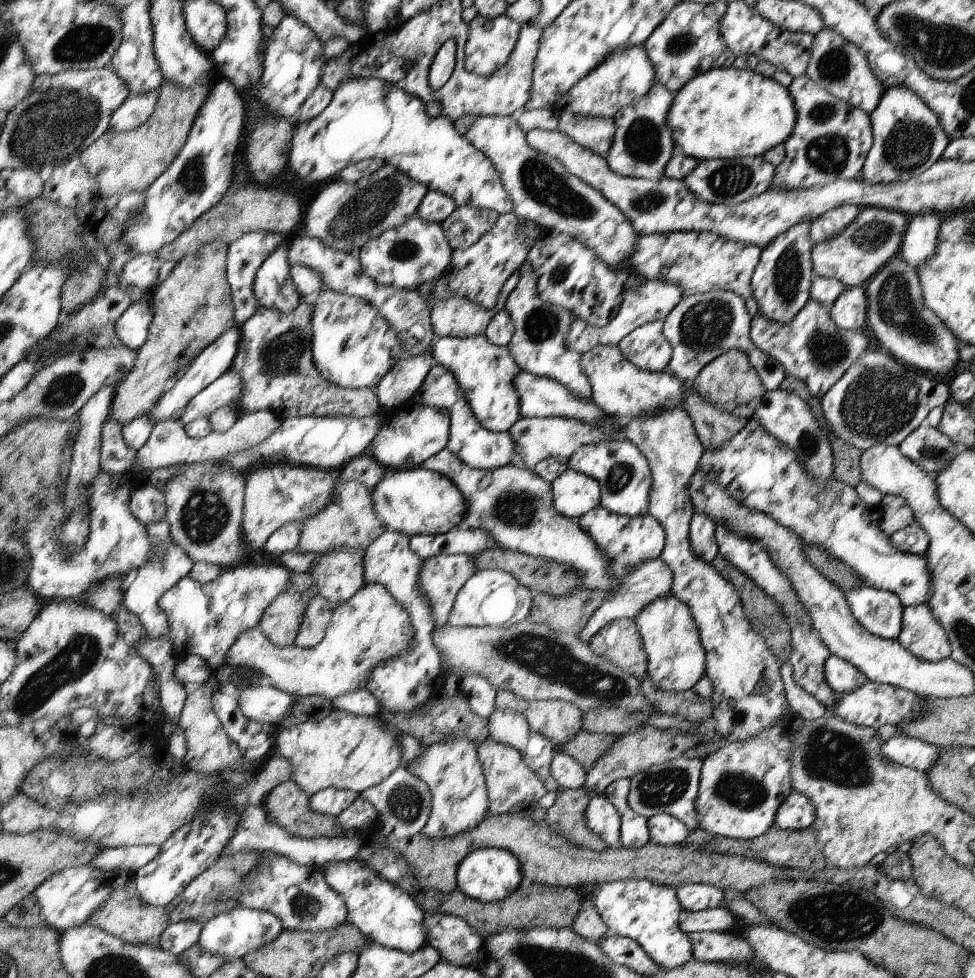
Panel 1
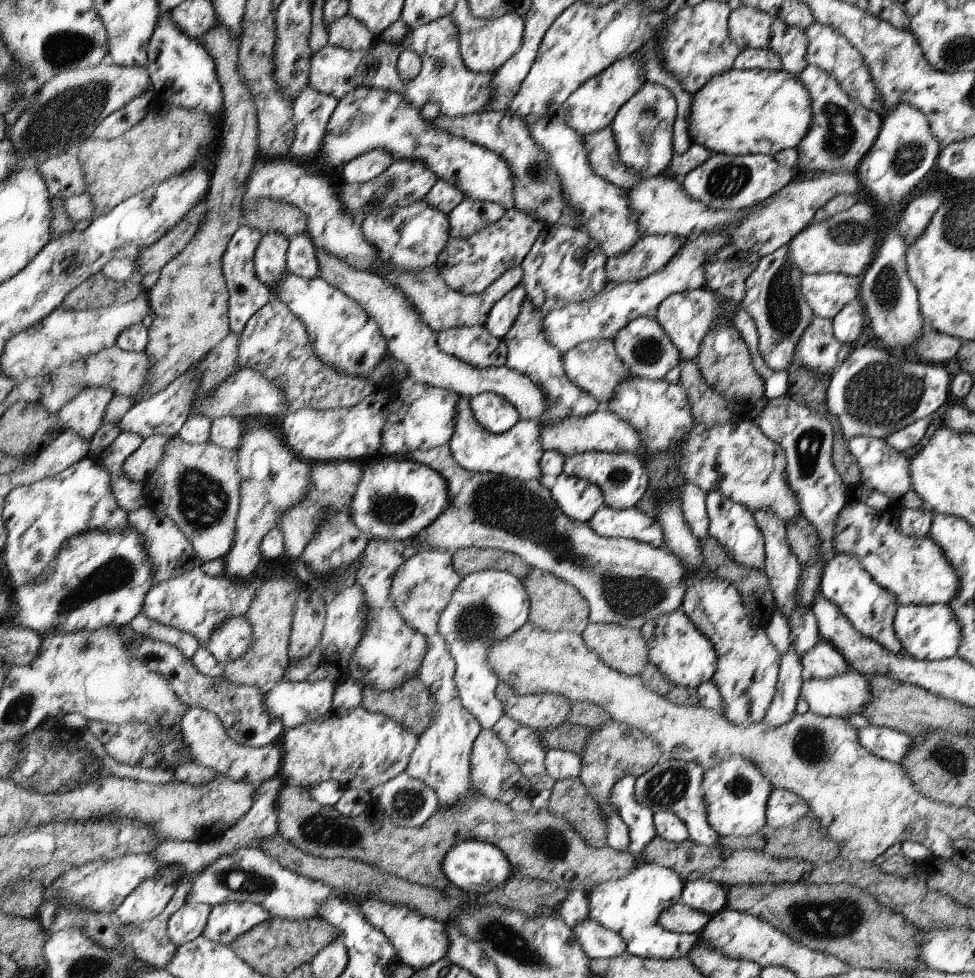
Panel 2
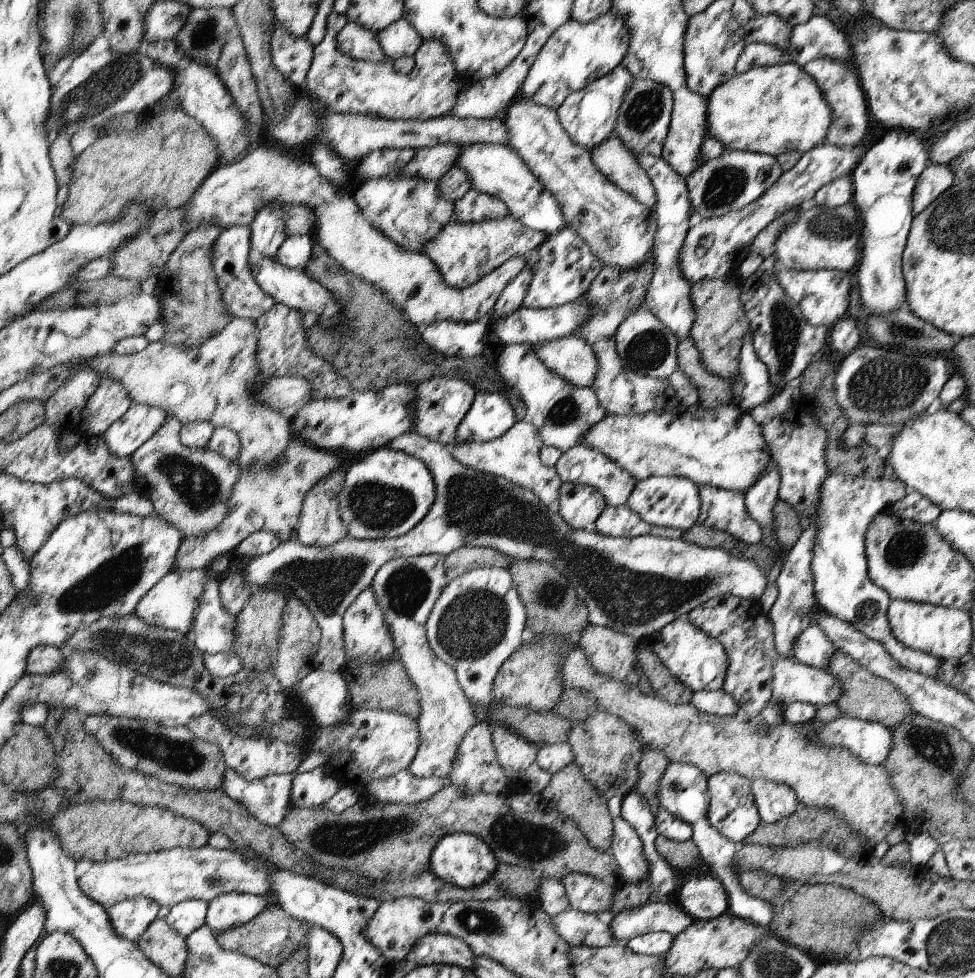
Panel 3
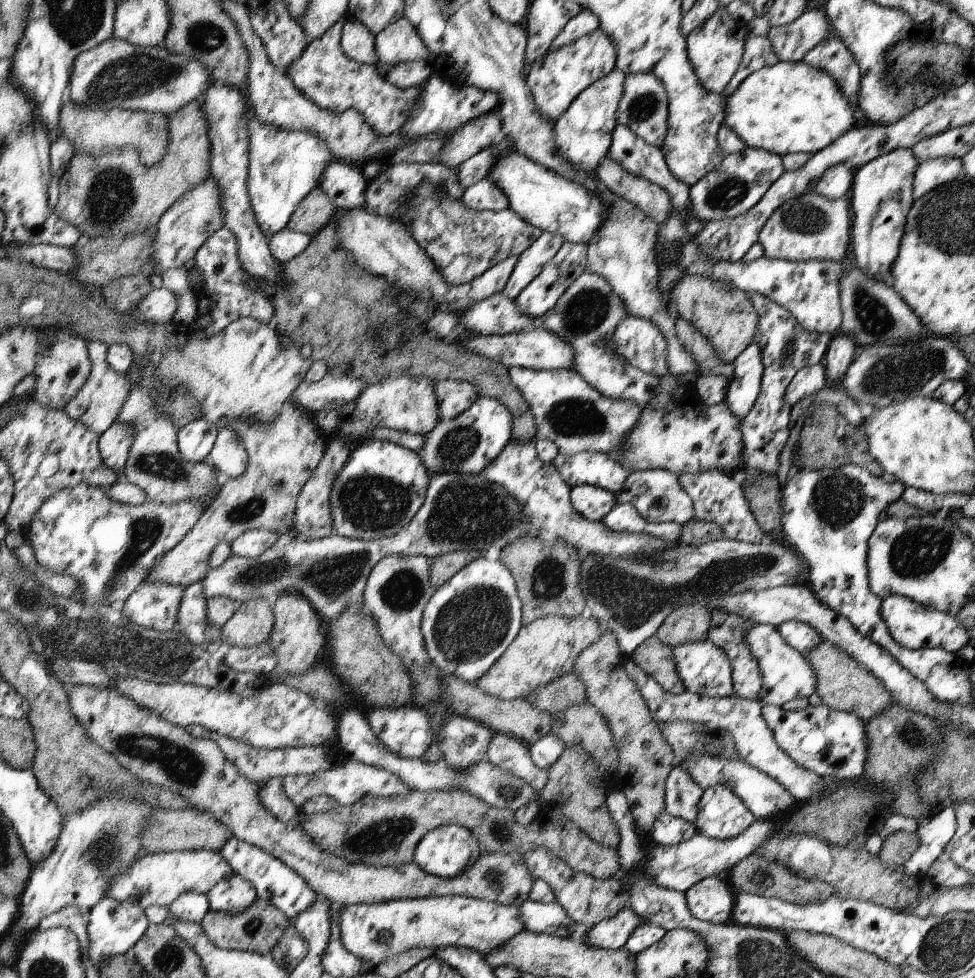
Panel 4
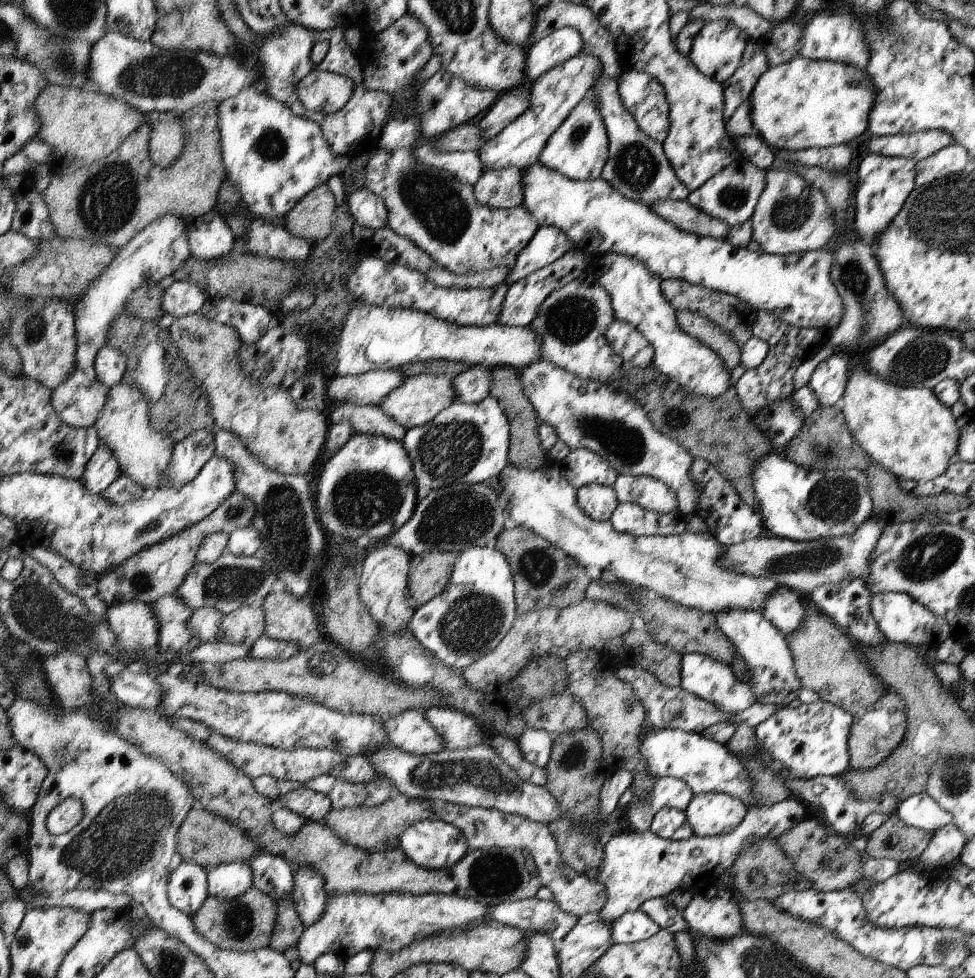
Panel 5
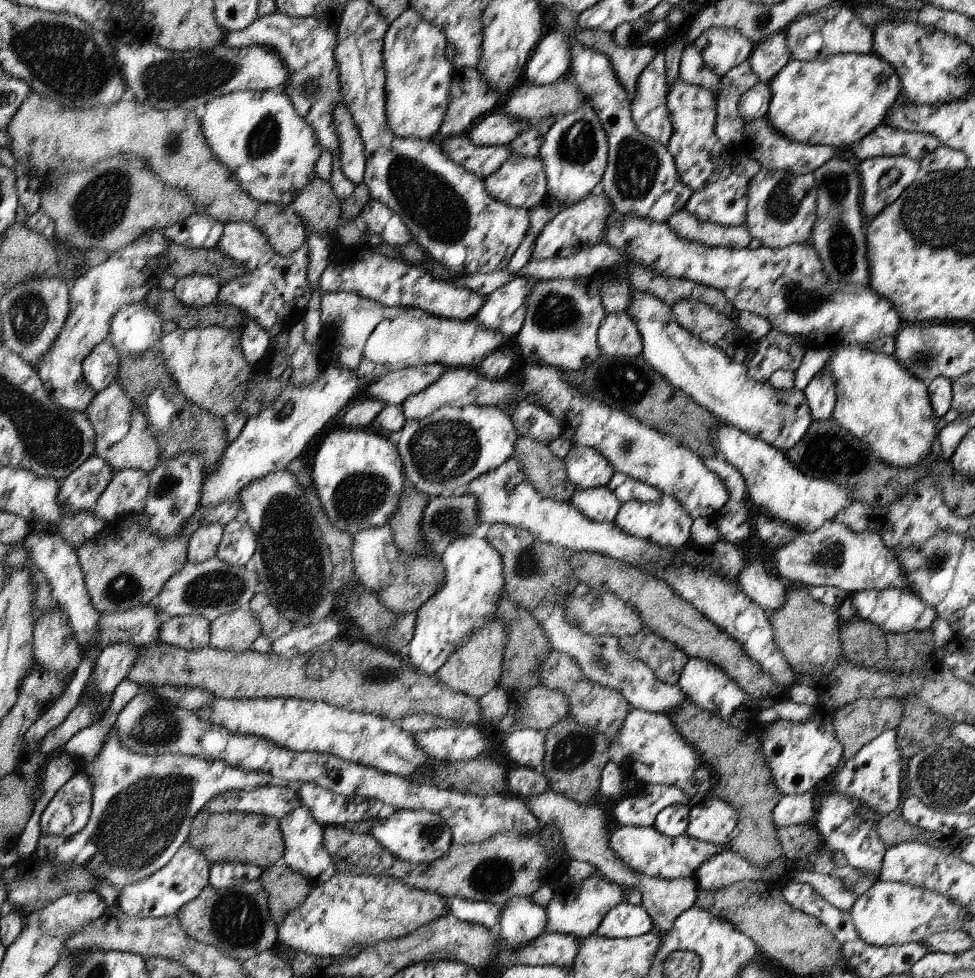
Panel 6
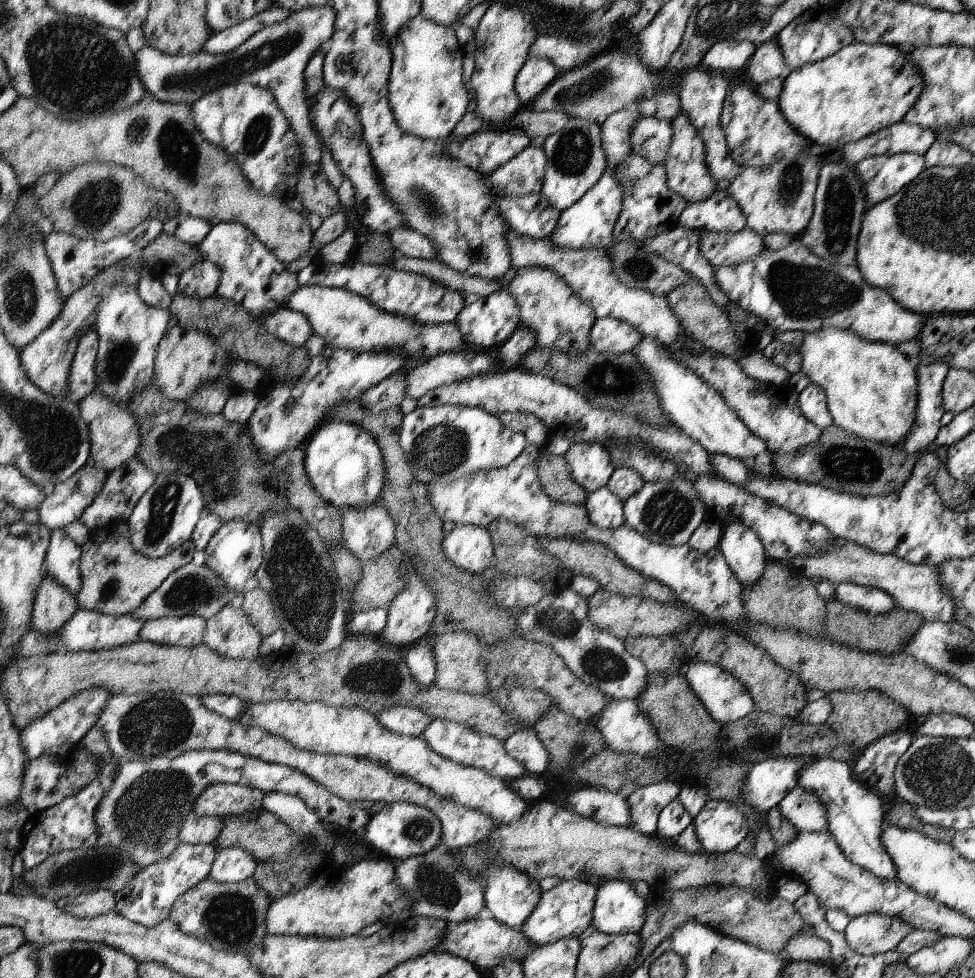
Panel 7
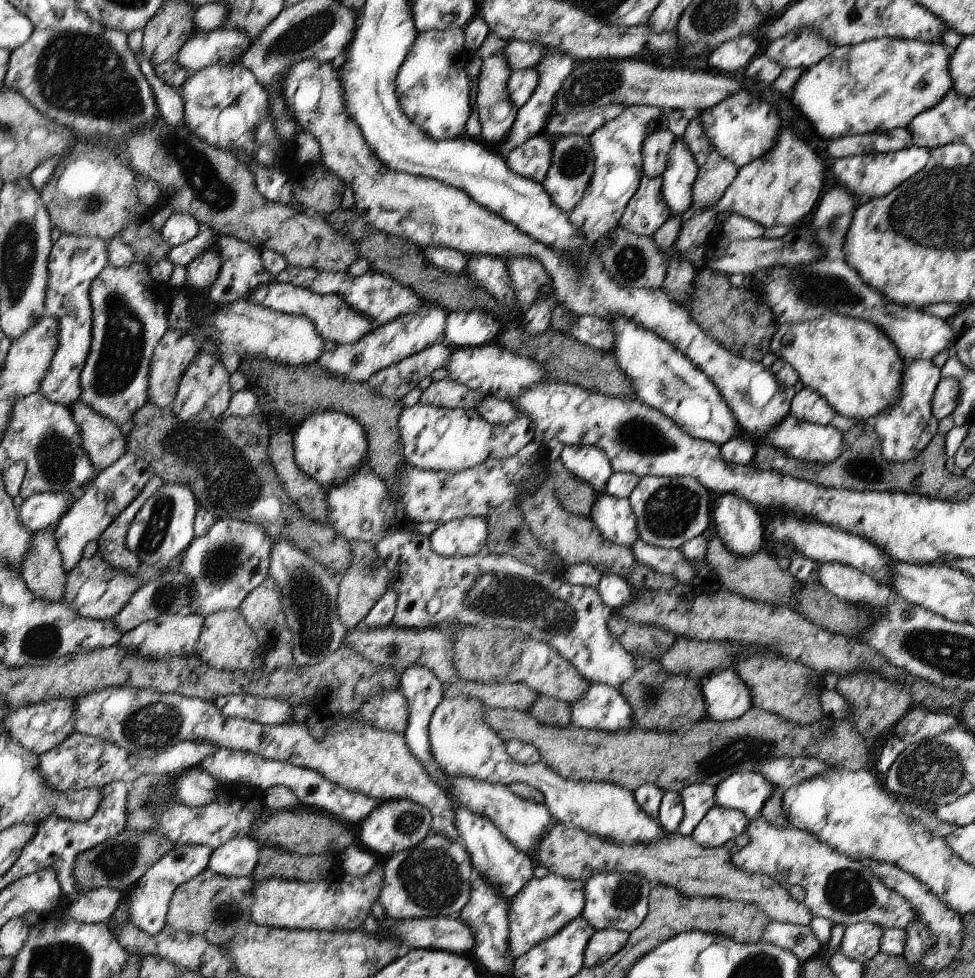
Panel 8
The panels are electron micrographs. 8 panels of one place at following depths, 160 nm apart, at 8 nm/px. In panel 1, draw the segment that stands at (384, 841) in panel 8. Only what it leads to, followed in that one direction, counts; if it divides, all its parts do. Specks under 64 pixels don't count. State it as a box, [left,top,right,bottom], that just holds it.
[457,847,523,903]

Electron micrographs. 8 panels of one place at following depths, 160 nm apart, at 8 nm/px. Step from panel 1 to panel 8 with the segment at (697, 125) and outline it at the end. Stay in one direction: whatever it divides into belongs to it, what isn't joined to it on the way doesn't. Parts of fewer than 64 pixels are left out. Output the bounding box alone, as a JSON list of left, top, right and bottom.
[791,37,953,141]

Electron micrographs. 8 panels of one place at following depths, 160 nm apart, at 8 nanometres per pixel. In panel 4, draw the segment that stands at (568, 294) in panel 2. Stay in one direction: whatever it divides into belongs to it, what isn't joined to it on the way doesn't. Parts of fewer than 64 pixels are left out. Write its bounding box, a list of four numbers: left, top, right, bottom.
[515,242,588,317]

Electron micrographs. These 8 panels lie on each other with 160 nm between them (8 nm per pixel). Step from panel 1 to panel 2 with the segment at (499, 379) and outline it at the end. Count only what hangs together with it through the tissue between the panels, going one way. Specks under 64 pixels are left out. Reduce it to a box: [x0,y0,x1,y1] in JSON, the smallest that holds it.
[437,326,521,433]

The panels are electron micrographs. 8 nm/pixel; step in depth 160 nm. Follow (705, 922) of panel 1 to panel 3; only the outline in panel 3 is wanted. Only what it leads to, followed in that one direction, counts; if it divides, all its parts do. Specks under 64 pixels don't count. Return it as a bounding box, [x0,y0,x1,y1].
[609,899,694,942]

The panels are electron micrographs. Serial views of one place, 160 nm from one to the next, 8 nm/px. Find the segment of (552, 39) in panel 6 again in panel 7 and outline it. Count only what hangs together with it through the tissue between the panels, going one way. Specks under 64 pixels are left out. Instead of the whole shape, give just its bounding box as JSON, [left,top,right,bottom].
[516,57,563,106]

